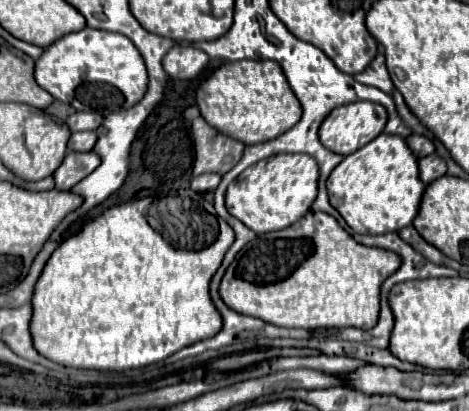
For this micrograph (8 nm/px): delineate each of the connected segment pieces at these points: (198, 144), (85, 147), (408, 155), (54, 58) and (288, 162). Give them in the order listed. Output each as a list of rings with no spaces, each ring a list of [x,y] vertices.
[[[203,118],[193,120],[193,144],[195,144],[195,162],[193,176],[205,172],[219,172],[221,176],[231,168],[211,168],[211,166],[235,166],[243,156],[243,142],[221,134],[211,128]]]
[[[77,132],[77,134],[71,134],[71,138],[69,138],[69,150],[71,152],[89,152],[89,150],[93,150],[95,142],[97,142],[95,132]]]
[[[381,134],[357,152],[343,158],[327,180],[329,200],[359,234],[387,234],[409,226],[425,192],[419,180],[419,160],[407,148],[407,142],[395,134]]]
[[[83,28],[79,32],[67,34],[53,42],[49,48],[45,48],[43,56],[35,62],[35,80],[43,90],[47,90],[55,100],[61,100],[65,104],[71,104],[75,110],[85,110],[85,112],[117,112],[123,108],[135,106],[147,92],[149,76],[147,76],[147,66],[141,56],[141,52],[135,48],[135,44],[117,32],[107,32],[107,30],[97,30],[97,28]]]
[[[277,154],[241,172],[241,176],[237,176],[227,188],[225,206],[229,214],[239,218],[257,234],[283,230],[309,212],[317,196],[317,180],[319,166],[315,158],[305,154]]]

